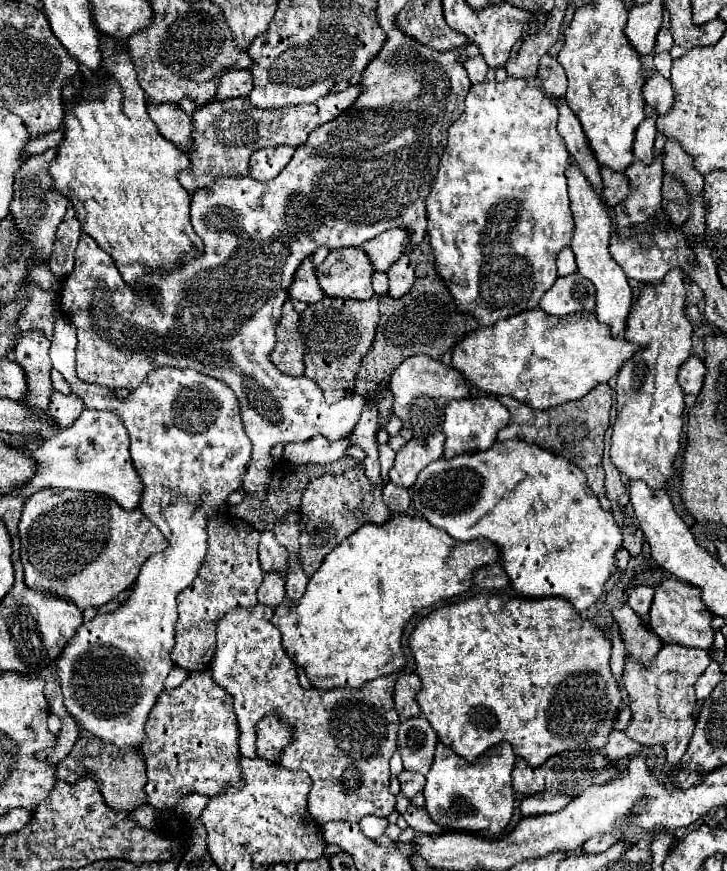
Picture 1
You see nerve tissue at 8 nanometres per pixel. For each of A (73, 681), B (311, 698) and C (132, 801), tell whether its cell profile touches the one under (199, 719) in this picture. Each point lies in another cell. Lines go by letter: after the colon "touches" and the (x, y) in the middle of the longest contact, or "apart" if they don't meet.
A: touches (147, 719)
B: touches (232, 707)
C: touches (146, 776)

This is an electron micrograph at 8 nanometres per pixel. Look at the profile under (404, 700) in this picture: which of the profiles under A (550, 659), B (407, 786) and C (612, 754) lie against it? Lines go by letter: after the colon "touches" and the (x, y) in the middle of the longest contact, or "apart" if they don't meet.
A: touches (418, 692)
B: apart
C: apart

